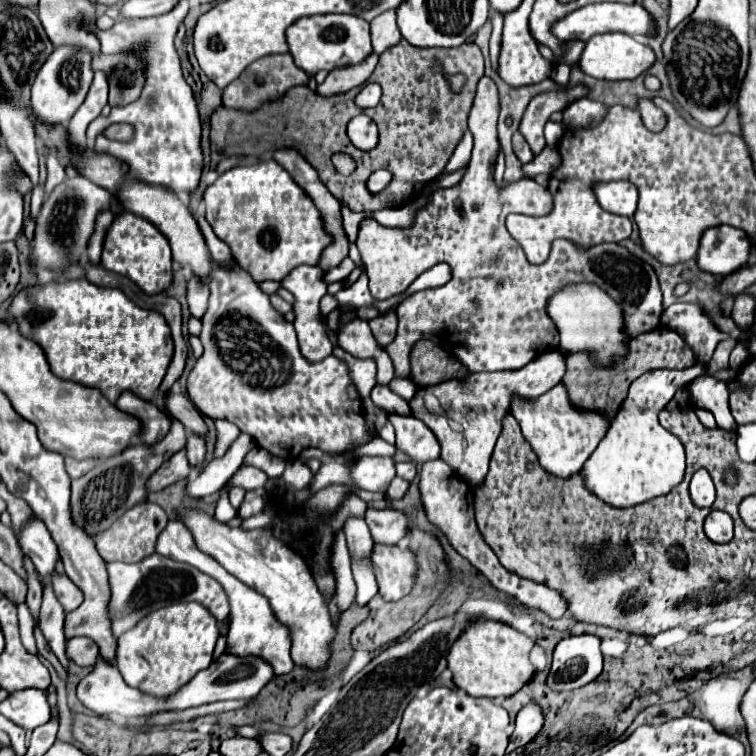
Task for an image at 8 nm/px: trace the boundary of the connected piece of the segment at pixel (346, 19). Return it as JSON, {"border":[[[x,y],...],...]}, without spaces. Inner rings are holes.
{"border":[[[311,15],[295,21],[287,29],[287,43],[289,53],[295,59],[295,65],[307,71],[309,75],[315,75],[319,71],[333,71],[347,65],[359,65],[359,61],[365,61],[373,53],[371,45],[371,27],[367,21],[355,15]]]}

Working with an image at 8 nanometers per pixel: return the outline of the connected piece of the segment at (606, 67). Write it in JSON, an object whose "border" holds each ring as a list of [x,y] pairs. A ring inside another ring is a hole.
{"border":[[[601,33],[591,37],[591,41],[585,43],[585,49],[577,61],[579,69],[595,79],[607,79],[607,81],[619,81],[619,79],[635,79],[641,73],[645,73],[655,61],[655,53],[641,41],[633,39],[631,35],[623,33]]]}

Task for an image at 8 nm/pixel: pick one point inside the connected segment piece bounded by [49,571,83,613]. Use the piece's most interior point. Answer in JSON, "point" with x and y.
{"point":[69,595]}

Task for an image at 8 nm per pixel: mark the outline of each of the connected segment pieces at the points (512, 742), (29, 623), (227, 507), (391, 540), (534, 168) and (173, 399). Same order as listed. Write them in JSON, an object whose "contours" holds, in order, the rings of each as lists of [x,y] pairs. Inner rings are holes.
{"contours":[[[[527,703],[527,705],[517,713],[515,731],[513,731],[513,735],[509,737],[507,753],[515,751],[517,747],[527,745],[527,743],[535,737],[535,733],[541,731],[541,727],[543,727],[541,709],[539,709],[535,703]]],[[[19,603],[17,609],[19,609],[19,627],[21,627],[23,645],[25,645],[25,649],[29,653],[37,653],[35,637],[33,637],[33,617],[31,617],[31,611],[29,611],[27,603]]],[[[227,485],[221,489],[221,495],[217,499],[217,509],[215,509],[215,519],[221,521],[221,523],[227,523],[229,519],[233,519],[237,515],[237,511],[229,503],[229,497],[227,497],[225,489],[227,489]]],[[[369,507],[367,513],[365,513],[365,523],[369,525],[373,541],[383,541],[383,545],[395,545],[407,535],[407,517],[401,511],[395,511],[395,509],[381,509],[379,511],[379,509]]],[[[545,147],[531,163],[523,165],[525,169],[525,177],[535,177],[537,173],[545,173],[549,175],[559,163],[559,153],[557,153],[557,147]]],[[[169,391],[167,397],[165,397],[165,409],[167,413],[181,421],[191,433],[197,433],[197,435],[205,435],[207,431],[207,425],[203,423],[203,417],[201,413],[195,409],[195,405],[183,395],[183,393],[175,393],[175,391]]]]}

